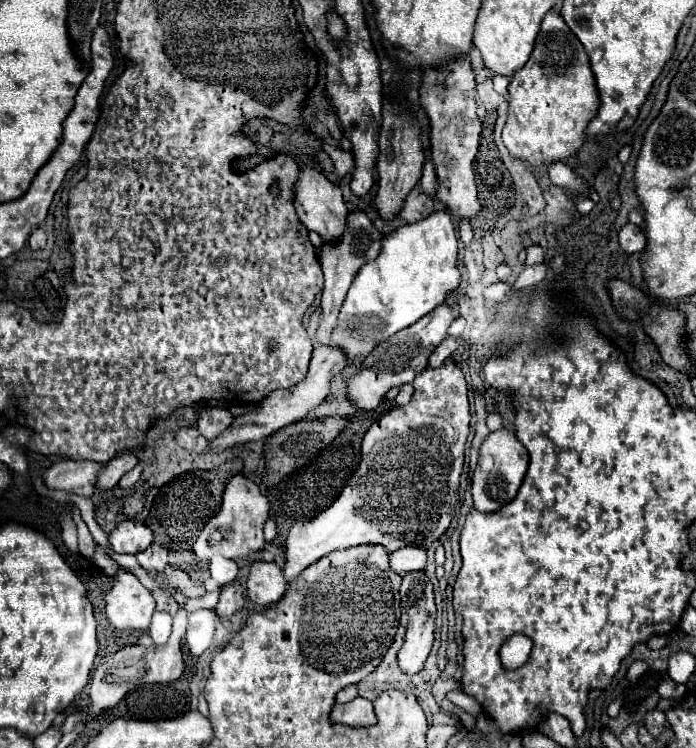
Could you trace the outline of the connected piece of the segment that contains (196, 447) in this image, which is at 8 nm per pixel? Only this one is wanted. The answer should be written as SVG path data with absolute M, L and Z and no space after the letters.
M183 427L175 433L175 441L187 449L187 451L193 451L193 453L203 453L207 449L207 439L197 431L197 427Z

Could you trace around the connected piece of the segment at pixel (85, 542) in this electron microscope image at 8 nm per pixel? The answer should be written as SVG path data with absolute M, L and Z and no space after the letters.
M73 511L73 519L75 519L75 523L77 523L77 531L79 531L79 551L81 551L81 555L85 555L85 557L93 557L95 547L97 547L95 539L91 537L87 525L83 523L83 519L81 519L81 515L79 515L77 511Z

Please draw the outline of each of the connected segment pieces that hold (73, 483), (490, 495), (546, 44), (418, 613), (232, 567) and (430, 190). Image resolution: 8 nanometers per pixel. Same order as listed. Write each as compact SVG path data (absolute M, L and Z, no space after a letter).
M63 459L49 467L49 471L45 473L45 483L49 489L63 489L90 498L101 469L105 469L105 465L95 461Z
M507 429L493 431L481 445L479 449L479 461L473 473L473 485L471 485L471 495L477 511L483 513L493 513L511 503L523 483L523 477L529 467L529 455L525 447L519 443L515 433Z
M549 11L541 23L541 31L539 31L539 37L535 41L535 49L529 61L525 63L523 69L519 69L511 77L509 117L503 129L503 143L515 159L527 161L533 167L543 167L557 161L565 161L583 149L585 137L587 137L585 131L587 131L589 121L597 115L597 107L599 107L599 91L595 87L595 77L589 67L589 55L581 47L579 39L573 37L563 17L557 11Z
M411 571L411 575L403 577L403 585L401 585L401 601L403 607L409 613L409 627L407 627L407 635L405 635L405 643L397 655L399 665L405 673L417 673L423 669L423 663L431 651L431 643L433 643L433 629L435 629L435 603L433 603L433 585L427 577L425 571Z
M215 555L209 561L209 571L211 571L211 577L219 585L223 585L223 583L231 583L237 577L239 567L237 567L237 563L233 559L225 559L221 555Z
M425 161L425 165L423 165L423 177L421 177L421 181L419 181L419 187L421 187L427 195L435 197L437 177L435 177L435 169L433 169L433 163L431 163L431 161Z

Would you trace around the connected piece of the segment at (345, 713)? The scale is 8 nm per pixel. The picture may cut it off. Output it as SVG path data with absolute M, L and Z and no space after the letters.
M357 697L347 705L335 705L331 711L331 721L351 727L371 727L377 723L377 717L373 711L373 703Z

